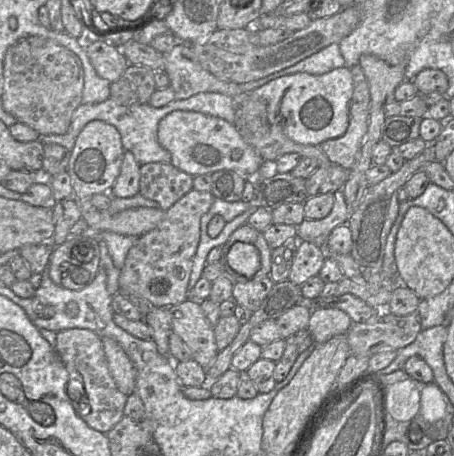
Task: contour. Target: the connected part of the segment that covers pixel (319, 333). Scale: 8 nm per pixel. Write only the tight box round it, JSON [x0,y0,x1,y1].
[308,308,353,344]

